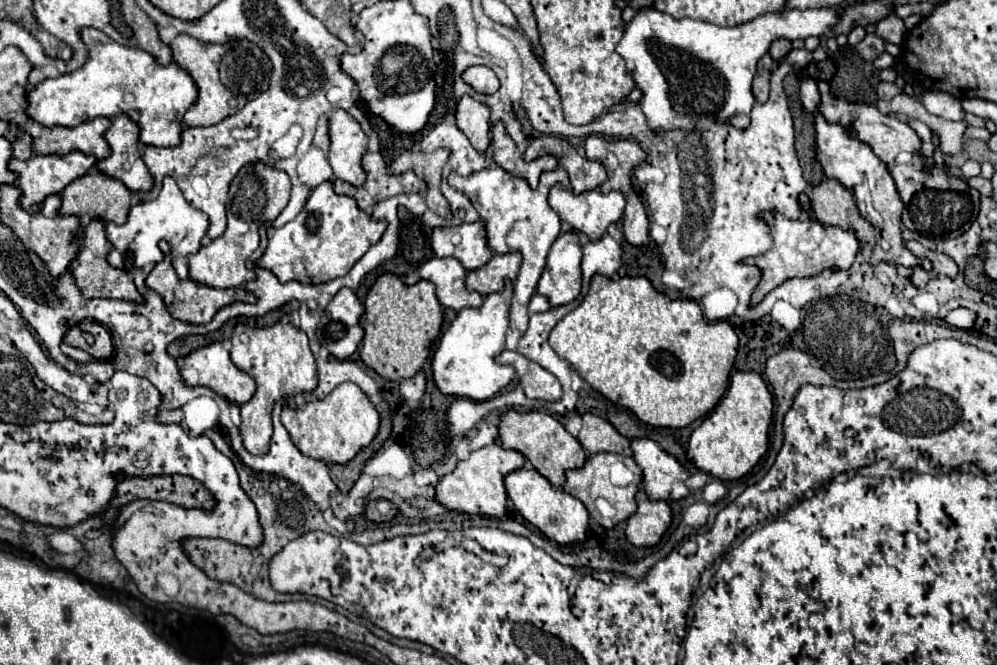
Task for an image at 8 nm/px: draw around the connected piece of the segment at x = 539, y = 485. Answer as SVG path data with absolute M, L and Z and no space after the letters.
M518 469L504 477L504 485L508 491L508 497L512 499L516 511L534 527L538 527L548 539L556 541L558 545L570 545L586 539L588 533L588 511L576 497L568 495L562 489L556 489L550 485L546 477L542 477L538 471Z

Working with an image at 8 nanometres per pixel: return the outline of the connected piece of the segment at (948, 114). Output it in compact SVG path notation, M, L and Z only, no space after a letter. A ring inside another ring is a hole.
M926 91L922 95L922 105L932 115L938 115L938 117L950 119L950 121L960 121L966 115L962 109L962 103L944 91Z

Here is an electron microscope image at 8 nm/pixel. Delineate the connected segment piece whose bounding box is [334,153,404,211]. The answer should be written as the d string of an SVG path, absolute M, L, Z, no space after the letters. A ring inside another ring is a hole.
M366 153L362 159L362 167L366 171L366 183L358 189L348 185L346 181L336 179L334 181L334 191L338 195L348 195L358 201L358 207L368 211L372 205L376 205L382 199L388 199L392 195L404 193L402 183L398 181L396 175L388 175L386 163L380 153Z

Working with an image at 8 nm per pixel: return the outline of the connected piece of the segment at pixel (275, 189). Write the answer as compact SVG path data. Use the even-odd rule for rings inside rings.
M262 163L244 165L232 181L230 195L228 195L228 229L224 235L214 239L210 245L200 247L198 253L190 255L190 279L200 285L216 287L216 289L230 289L242 287L246 283L248 269L244 261L250 257L252 251L258 249L258 229L262 221L274 221L282 209L288 205L290 199L290 177L282 171L266 167Z

